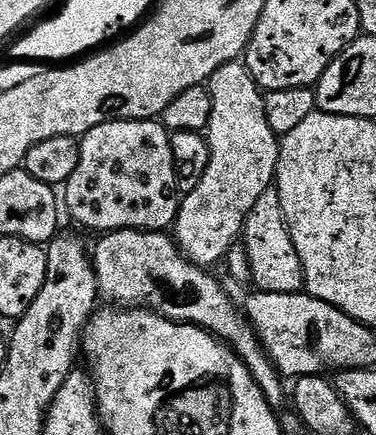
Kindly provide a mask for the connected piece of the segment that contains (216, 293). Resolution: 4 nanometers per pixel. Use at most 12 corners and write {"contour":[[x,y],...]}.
{"contour":[[125,228],[91,253],[105,301],[212,333],[272,411],[285,377],[209,269],[167,231]]}

